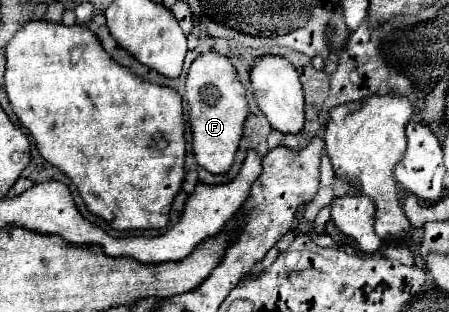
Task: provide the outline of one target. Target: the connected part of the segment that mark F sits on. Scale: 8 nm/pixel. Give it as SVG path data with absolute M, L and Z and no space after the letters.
M218 53L198 55L186 77L186 101L190 105L188 115L194 133L192 147L198 165L216 175L226 173L234 163L244 133L244 121L248 117L246 89L242 87L232 61Z

